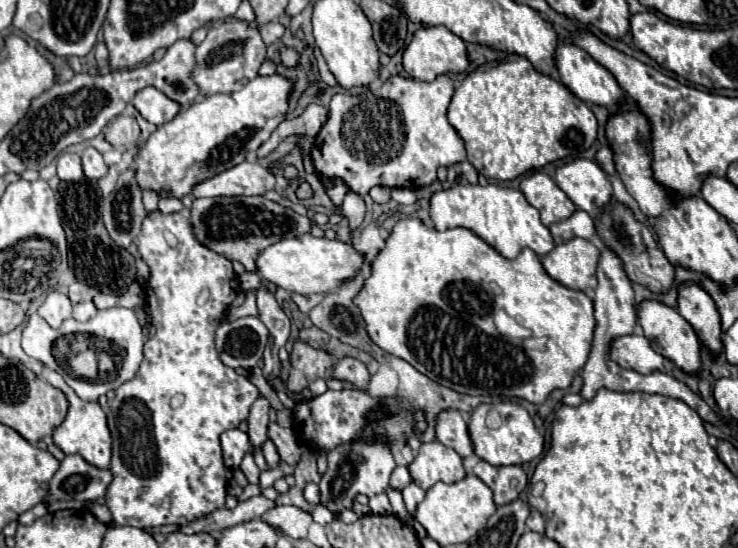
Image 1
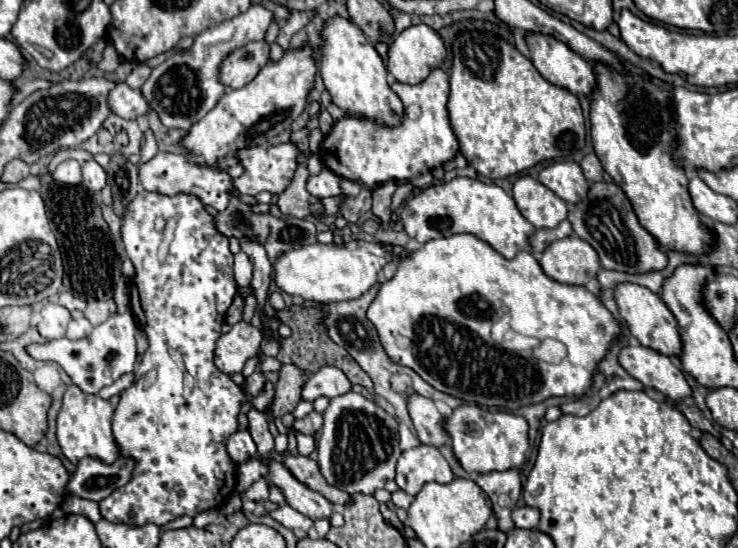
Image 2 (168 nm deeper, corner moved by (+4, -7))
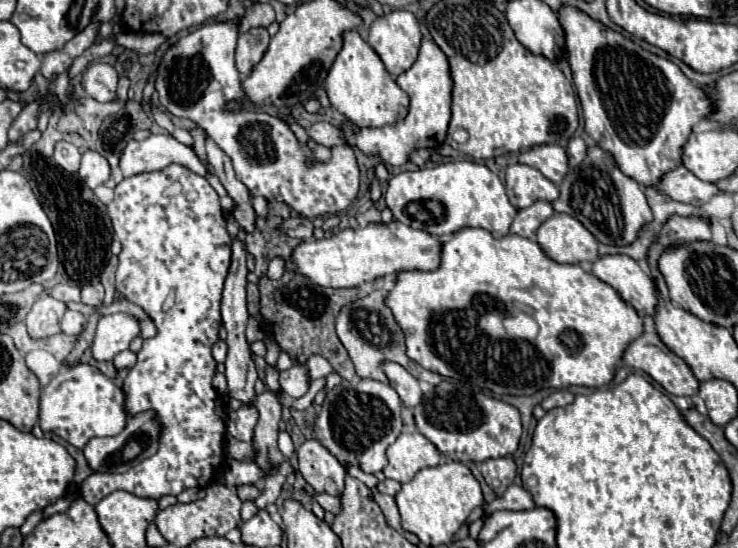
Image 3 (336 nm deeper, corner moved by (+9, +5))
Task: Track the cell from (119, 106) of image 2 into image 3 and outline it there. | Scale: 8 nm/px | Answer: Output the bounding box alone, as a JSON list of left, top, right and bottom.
[82,64,118,102]

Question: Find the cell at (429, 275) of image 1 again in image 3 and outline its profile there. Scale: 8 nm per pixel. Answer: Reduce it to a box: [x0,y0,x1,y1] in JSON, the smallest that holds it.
[384,228,642,396]

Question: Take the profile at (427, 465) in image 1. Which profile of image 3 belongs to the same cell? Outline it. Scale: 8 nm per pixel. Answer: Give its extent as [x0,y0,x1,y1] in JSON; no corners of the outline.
[384,432,440,484]

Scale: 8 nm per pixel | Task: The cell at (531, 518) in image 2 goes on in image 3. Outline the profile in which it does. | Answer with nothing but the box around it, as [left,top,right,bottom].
[486,486,534,514]

